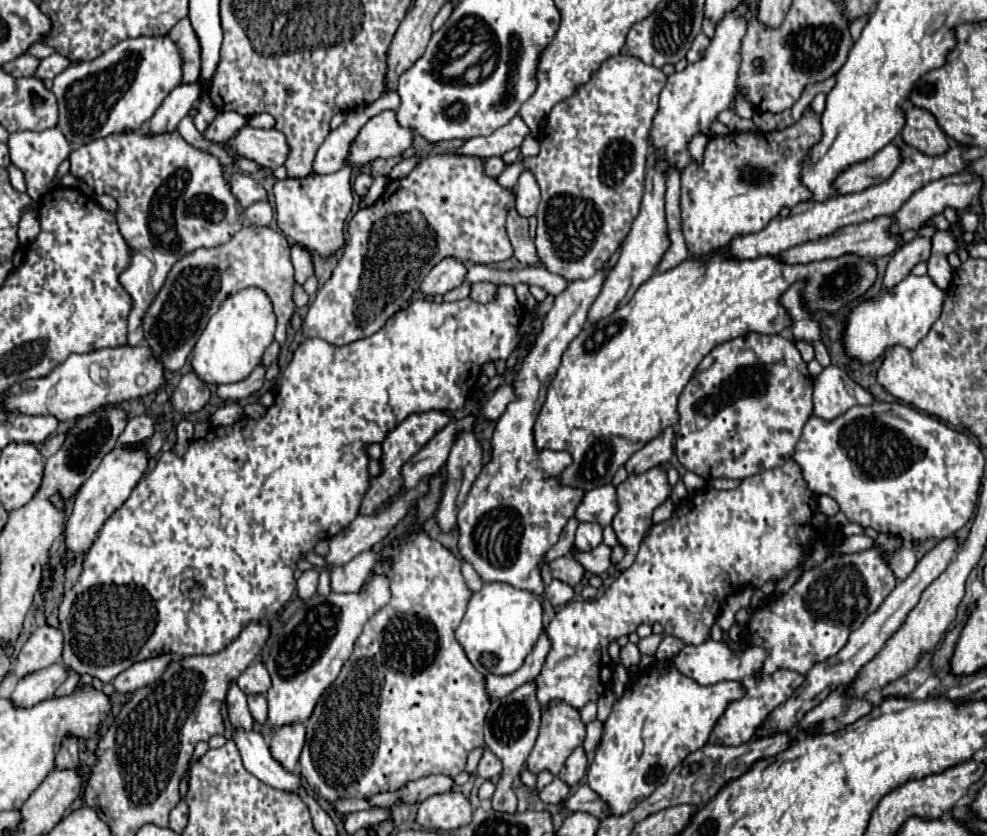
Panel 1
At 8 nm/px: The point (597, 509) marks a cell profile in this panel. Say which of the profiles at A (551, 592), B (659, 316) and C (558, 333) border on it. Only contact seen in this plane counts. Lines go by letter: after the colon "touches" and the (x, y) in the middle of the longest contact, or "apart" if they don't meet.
A: apart
B: touches (597, 486)
C: touches (577, 505)

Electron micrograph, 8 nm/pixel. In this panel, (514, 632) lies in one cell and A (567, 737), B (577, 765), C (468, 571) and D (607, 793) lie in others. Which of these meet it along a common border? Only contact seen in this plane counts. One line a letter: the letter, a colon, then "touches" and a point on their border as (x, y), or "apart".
A: apart
B: apart
C: touches (479, 589)
D: apart

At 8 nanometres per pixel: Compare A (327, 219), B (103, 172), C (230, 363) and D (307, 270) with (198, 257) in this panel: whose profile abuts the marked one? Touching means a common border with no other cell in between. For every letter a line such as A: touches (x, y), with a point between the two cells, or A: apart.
A: touches (285, 236)
B: touches (173, 265)
C: touches (226, 299)
D: touches (292, 263)

